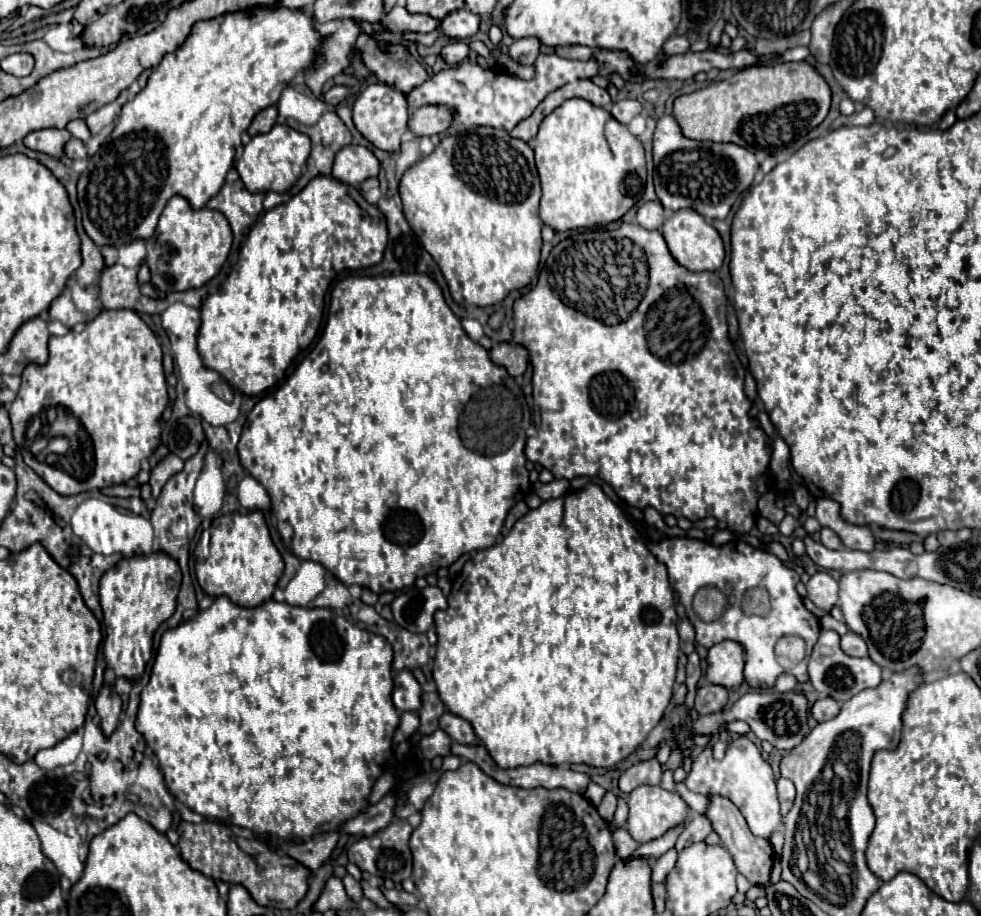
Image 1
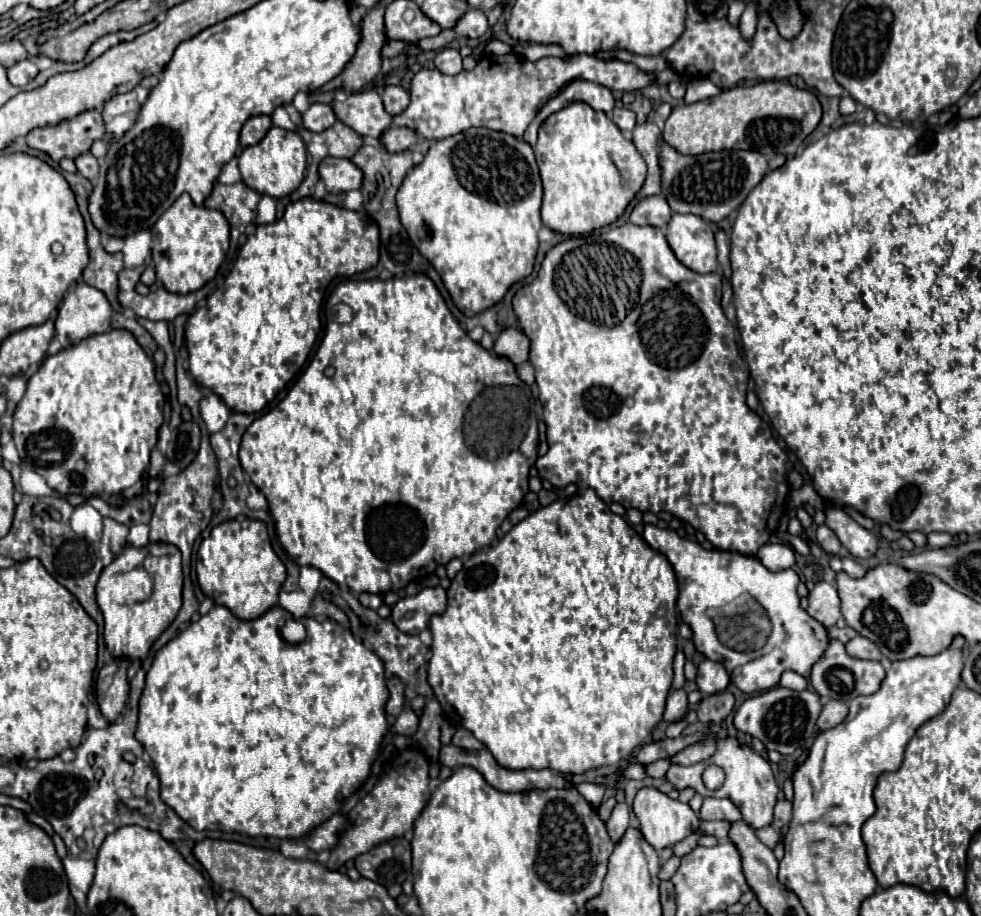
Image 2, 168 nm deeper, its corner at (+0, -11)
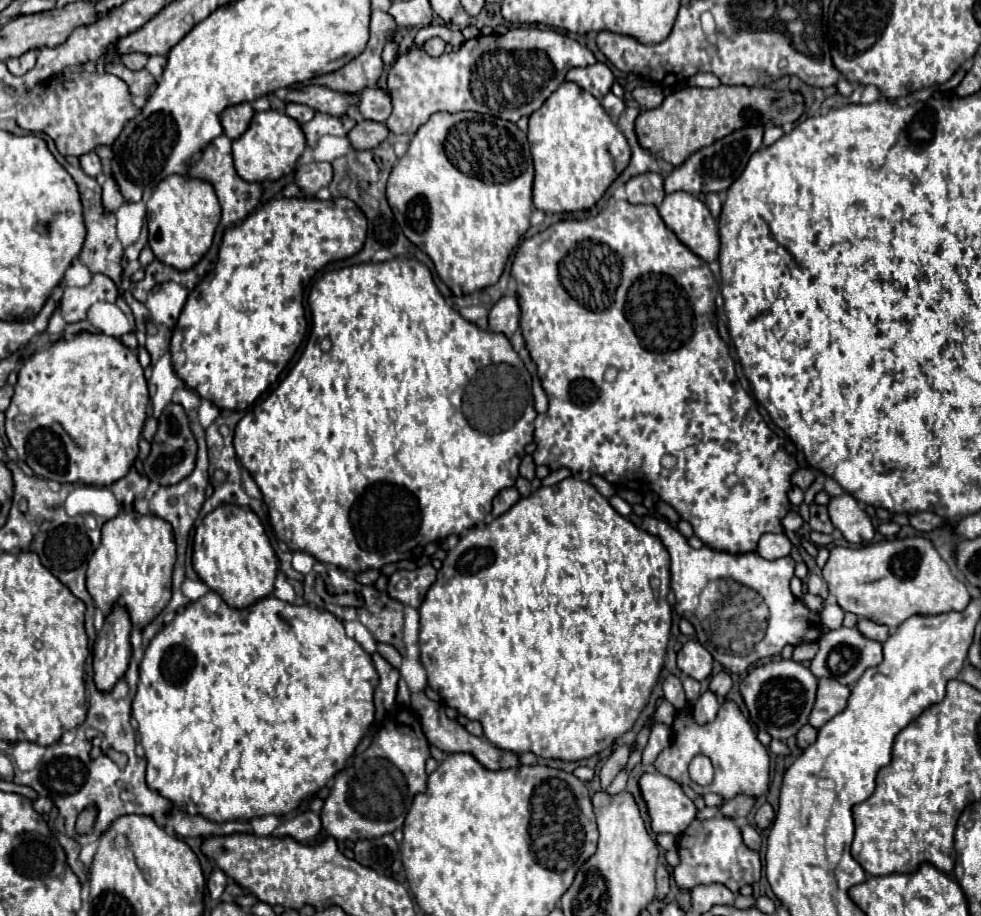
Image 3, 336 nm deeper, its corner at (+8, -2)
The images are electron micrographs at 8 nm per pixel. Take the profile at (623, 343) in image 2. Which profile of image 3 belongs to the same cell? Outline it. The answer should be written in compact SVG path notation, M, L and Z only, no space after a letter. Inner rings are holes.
M611 197L611 199L607 201L607 207L605 207L603 211L599 211L595 217L565 219L565 221L553 223L553 225L547 227L545 231L535 233L533 237L525 239L525 241L519 245L517 255L515 255L515 259L513 259L511 275L513 275L515 281L517 281L517 295L519 295L519 305L521 305L521 329L523 329L523 337L525 337L527 349L529 349L529 353L531 353L531 359L533 359L535 365L537 365L537 373L539 373L541 385L543 385L543 389L545 389L545 393L547 393L547 397L549 397L549 409L547 409L547 413L545 413L545 415L539 415L539 417L535 419L535 443L537 443L537 449L535 449L535 453L533 453L535 465L547 465L551 471L561 469L561 467L567 467L567 469L573 473L573 477L577 477L577 479L581 479L581 481L589 481L593 475L601 475L603 479L607 479L611 485L617 485L617 487L627 487L627 489L633 489L633 491L655 491L665 503L669 503L669 505L681 515L681 519L685 519L685 521L691 523L693 533L695 533L707 547L711 547L711 549L721 549L721 551L725 551L725 553L749 553L749 551L755 551L755 549L757 549L757 541L759 541L759 537L761 537L763 533L783 533L783 531L785 531L783 525L781 525L781 519L791 511L791 501L789 501L787 493L789 493L789 489L791 489L791 475L799 469L797 457L795 457L797 449L795 449L795 445L793 445L789 439L783 439L783 437L775 435L775 431L771 429L771 425L765 421L765 417L763 417L759 405L757 405L757 401L741 387L739 377L737 377L737 373L735 373L735 361L731 359L729 349L727 349L725 341L721 339L721 335L719 335L719 331L717 331L715 297L717 297L717 293L719 293L719 283L717 283L717 279L713 277L709 265L707 265L701 257L697 257L689 247L685 247L685 245L677 239L677 235L665 225L665 221L661 219L661 215L659 215L659 211L657 211L655 205L631 205L627 199L613 199L613 197ZM607 367L617 367L617 371L619 371L619 373L617 373L617 379L615 379L613 383L603 381L603 373L605 373ZM665 455L673 455L673 457L675 457L675 467L667 469L667 467L661 465L661 459L663 459Z

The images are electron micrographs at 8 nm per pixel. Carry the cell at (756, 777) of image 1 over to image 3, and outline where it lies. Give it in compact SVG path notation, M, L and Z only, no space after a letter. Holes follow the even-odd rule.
M725 699L721 703L721 709L719 709L717 717L713 721L705 723L705 725L699 725L693 719L691 709L677 711L675 719L671 723L671 731L673 731L671 745L667 749L663 749L657 757L657 761L655 761L655 769L659 773L675 779L677 783L689 785L699 795L717 793L725 801L733 799L735 795L741 795L741 793L755 795L755 797L763 797L767 793L767 783L769 783L769 755L767 755L767 749L761 745L753 725L745 719L745 715L741 713L741 709L735 701ZM699 753L707 755L713 763L719 759L719 771L715 773L713 783L705 785L705 787L693 783L689 779L689 773L687 773L687 759L693 759Z

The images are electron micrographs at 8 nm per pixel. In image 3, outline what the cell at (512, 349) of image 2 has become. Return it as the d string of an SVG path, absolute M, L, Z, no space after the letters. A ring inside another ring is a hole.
M517 295L501 297L489 311L489 331L511 337L519 327L519 315L521 315L521 309L519 309Z

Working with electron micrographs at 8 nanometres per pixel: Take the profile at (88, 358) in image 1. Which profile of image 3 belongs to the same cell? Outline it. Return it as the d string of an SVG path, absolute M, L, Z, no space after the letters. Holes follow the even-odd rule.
M83 331L73 339L55 341L45 351L33 353L19 367L15 395L5 411L5 429L11 447L35 475L57 483L111 485L129 471L137 457L137 441L147 419L147 407L149 389L137 353L115 337Z

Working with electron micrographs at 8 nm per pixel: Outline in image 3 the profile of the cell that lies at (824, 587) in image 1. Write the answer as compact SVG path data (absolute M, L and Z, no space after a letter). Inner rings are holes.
M809 575L809 577L807 577L807 589L809 589L809 593L813 593L813 595L821 595L823 599L829 595L827 589L825 589L825 585L823 585L823 579L821 579L819 575Z

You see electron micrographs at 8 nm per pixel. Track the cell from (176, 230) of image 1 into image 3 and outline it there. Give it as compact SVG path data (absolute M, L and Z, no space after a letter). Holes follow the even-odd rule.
M169 175L153 191L147 201L149 247L155 257L179 271L191 269L211 247L213 233L221 217L221 207L213 187L207 181L197 181L189 175Z

